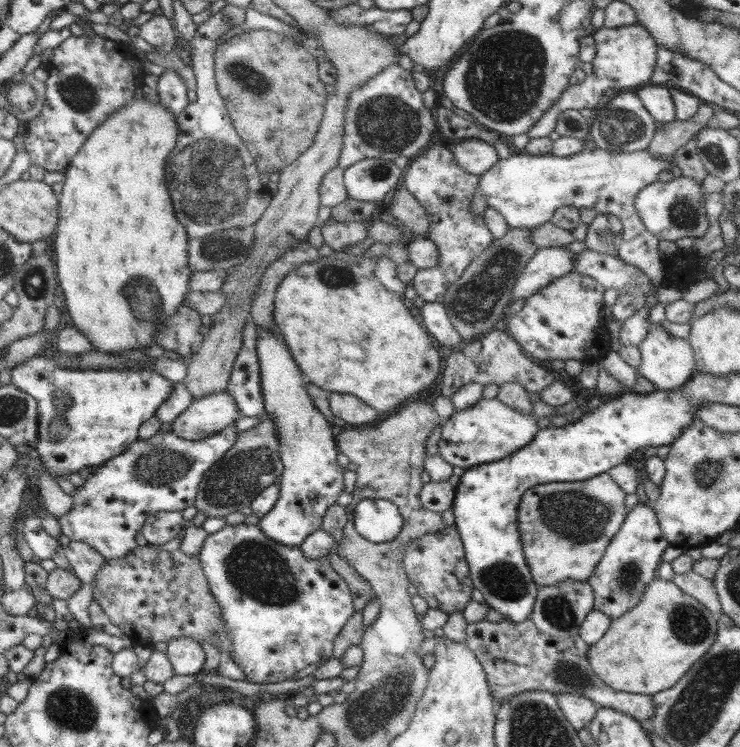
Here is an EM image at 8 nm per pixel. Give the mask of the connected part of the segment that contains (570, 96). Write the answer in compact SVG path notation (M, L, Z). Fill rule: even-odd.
M640 24L608 28L605 25L595 30L592 34L595 42L595 54L592 74L586 75L584 81L569 86L562 92L562 96L556 100L556 104L546 110L542 118L528 130L528 138L548 137L555 130L560 113L566 109L582 110L590 108L594 110L600 100L600 96L610 88L632 88L638 84L646 85L651 79L657 66L657 44L650 32Z

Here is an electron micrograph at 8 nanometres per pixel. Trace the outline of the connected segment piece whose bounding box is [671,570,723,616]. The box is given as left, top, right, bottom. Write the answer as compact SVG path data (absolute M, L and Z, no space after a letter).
M690 570L684 574L675 574L671 581L686 594L689 594L692 598L696 598L710 612L717 616L723 612L721 602L711 579L704 578L704 576L696 574L694 570Z

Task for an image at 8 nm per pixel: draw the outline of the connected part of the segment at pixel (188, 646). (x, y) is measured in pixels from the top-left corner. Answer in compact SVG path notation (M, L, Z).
M172 638L167 642L166 656L175 674L197 674L203 671L206 657L200 643L192 638Z

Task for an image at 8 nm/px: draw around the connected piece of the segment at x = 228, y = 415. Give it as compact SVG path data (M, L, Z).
M225 390L194 399L190 406L172 421L172 432L184 440L202 440L232 425L240 416L234 398Z

